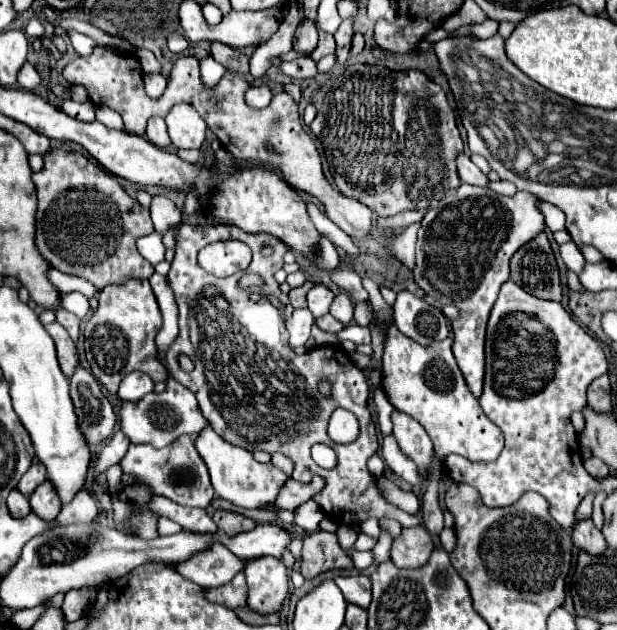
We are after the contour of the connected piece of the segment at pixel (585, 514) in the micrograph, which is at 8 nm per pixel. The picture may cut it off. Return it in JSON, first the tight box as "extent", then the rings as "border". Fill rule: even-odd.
{"extent":[572,493,594,527],"border":[[[588,493],[588,495],[582,499],[582,503],[580,503],[578,509],[576,509],[576,519],[574,519],[574,525],[572,525],[572,527],[576,527],[576,523],[578,523],[580,519],[590,519],[590,515],[592,515],[592,501],[594,501],[594,493]]]}

